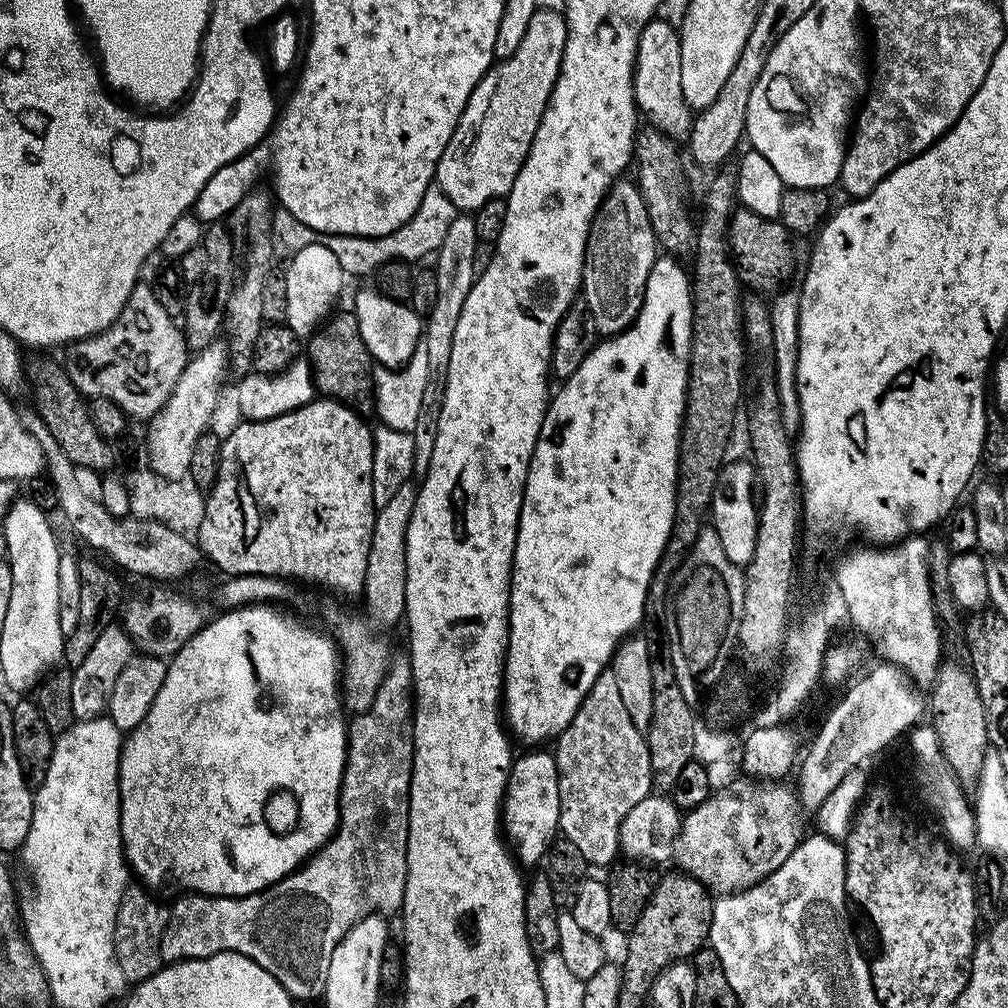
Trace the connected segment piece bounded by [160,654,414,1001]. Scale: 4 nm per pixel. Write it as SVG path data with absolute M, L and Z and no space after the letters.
M398 654L391 657L388 672L384 681L378 686L377 697L373 705L365 713L353 715L348 725L348 753L344 763L342 774L342 786L340 787L340 821L336 827L336 833L328 839L328 843L314 856L308 857L295 872L291 872L286 878L274 882L269 888L255 892L249 896L201 896L199 894L180 894L176 901L171 901L168 909L168 921L166 930L162 934L162 946L160 953L164 964L178 964L181 960L201 960L207 956L213 956L219 952L237 952L262 966L281 986L287 990L289 996L300 1000L312 1000L323 997L326 986L326 974L330 970L330 954L334 946L342 940L346 930L354 926L364 916L373 914L399 913L404 906L406 894L406 874L408 873L408 803L410 802L410 778L412 777L412 759L414 758L414 742L412 741L412 713L414 711L414 693L412 691L412 661L407 655Z

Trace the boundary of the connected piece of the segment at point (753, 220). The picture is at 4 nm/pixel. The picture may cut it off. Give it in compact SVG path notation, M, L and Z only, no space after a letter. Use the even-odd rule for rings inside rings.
M740 206L733 211L728 224L728 247L738 269L738 275L745 285L754 288L755 293L770 292L776 294L789 283L792 276L792 240L793 233L779 219L762 217L754 210Z

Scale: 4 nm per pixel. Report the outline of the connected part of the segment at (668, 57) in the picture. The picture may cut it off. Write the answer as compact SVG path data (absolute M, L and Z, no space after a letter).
M663 18L653 20L643 28L636 51L636 66L633 76L637 109L660 132L672 139L685 139L692 131L694 112L682 94L682 64L679 31Z

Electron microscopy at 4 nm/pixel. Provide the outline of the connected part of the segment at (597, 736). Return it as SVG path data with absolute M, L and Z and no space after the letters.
M611 670L601 672L590 686L582 706L574 714L570 726L554 741L554 755L558 766L558 794L560 795L560 827L563 839L574 842L582 858L589 865L611 865L620 852L622 818L653 791L650 770L650 750L645 733L630 718L618 690L618 681Z

